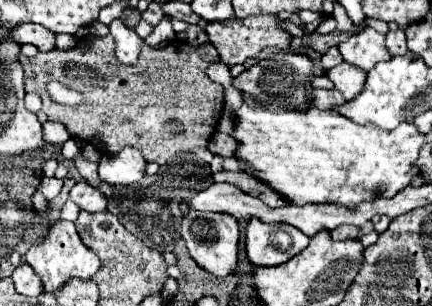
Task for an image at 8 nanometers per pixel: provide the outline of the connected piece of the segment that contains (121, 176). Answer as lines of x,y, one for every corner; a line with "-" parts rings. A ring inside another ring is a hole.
124,149
126,153
118,155
102,155
98,163
98,175
102,181
110,185
132,185
136,181
142,181
146,161
142,159
140,151
136,149
-
110,157
110,161
104,161

